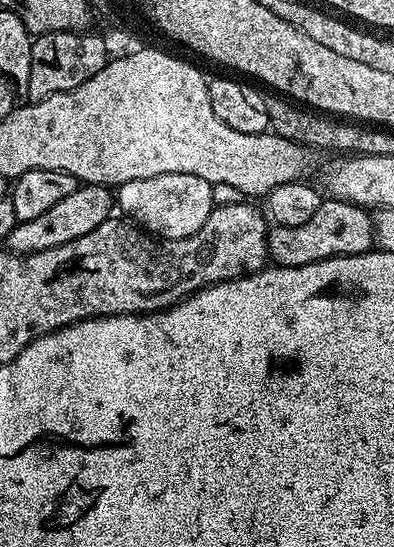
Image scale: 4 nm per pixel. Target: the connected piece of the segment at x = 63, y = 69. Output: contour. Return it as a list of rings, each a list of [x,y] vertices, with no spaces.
[[[99,32],[41,33],[33,40],[30,55],[30,79],[26,86],[29,102],[41,101],[55,93],[68,93],[74,87],[86,83],[102,67],[108,64],[110,56],[106,43]]]

